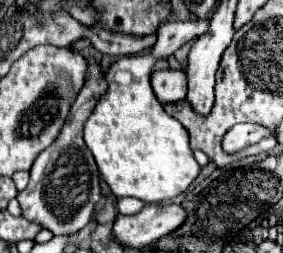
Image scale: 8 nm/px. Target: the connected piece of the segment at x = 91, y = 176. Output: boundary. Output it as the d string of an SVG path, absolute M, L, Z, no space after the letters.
M95 60L89 62L89 80L85 82L83 90L79 92L67 122L55 142L35 158L31 166L31 180L25 190L17 194L21 204L23 216L41 224L43 228L51 230L53 234L73 234L81 230L93 216L95 204L101 200L101 178L93 154L83 142L83 124L91 116L95 102L105 94L107 82L103 78L103 70Z

